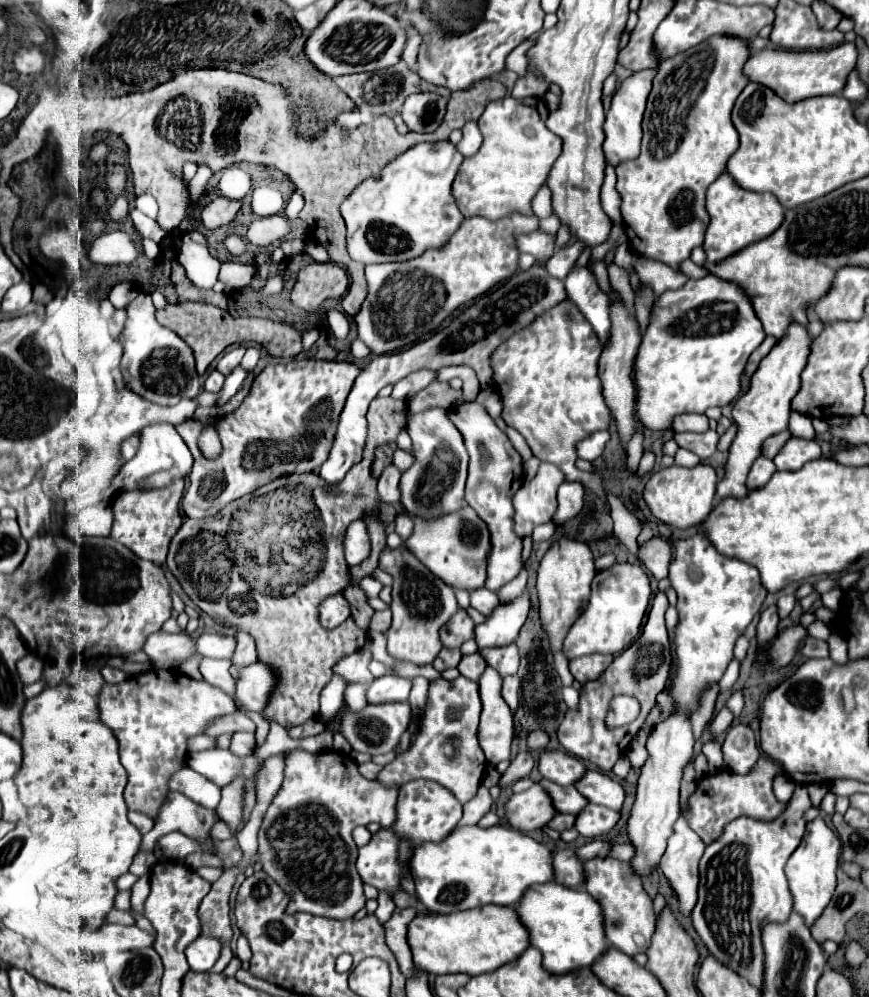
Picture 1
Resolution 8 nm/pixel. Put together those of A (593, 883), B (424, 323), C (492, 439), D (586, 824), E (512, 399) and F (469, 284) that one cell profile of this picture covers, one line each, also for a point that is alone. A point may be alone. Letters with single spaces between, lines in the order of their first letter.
A
B F
C
D
E

